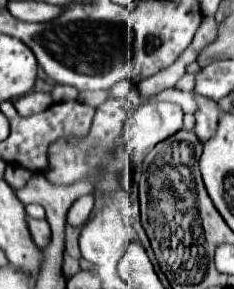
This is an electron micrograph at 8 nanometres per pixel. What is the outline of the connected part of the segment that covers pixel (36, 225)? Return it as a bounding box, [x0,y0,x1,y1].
[28,218,52,248]

